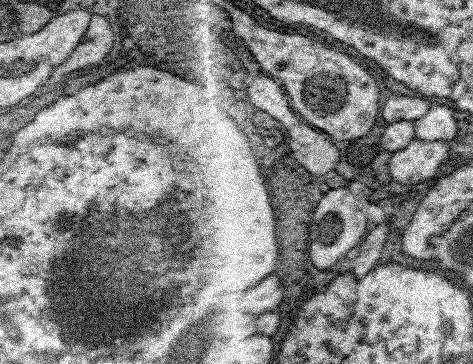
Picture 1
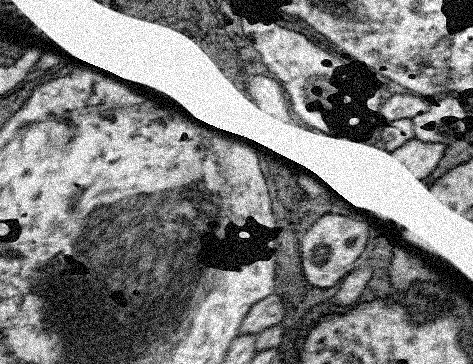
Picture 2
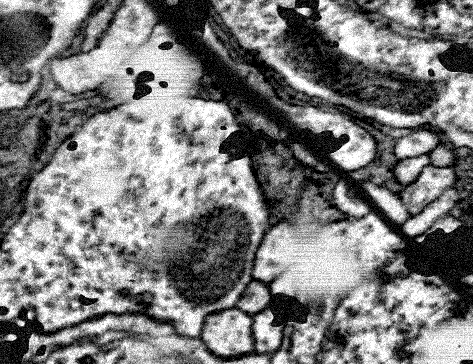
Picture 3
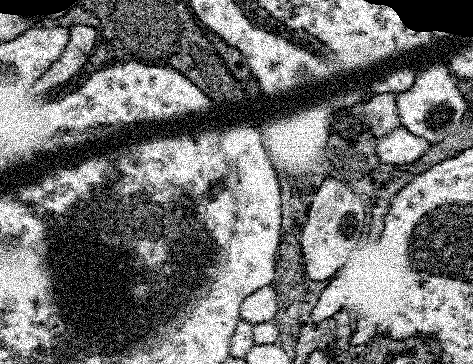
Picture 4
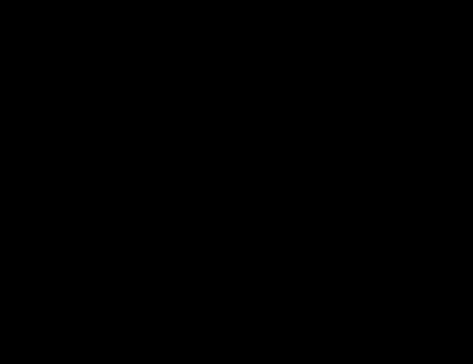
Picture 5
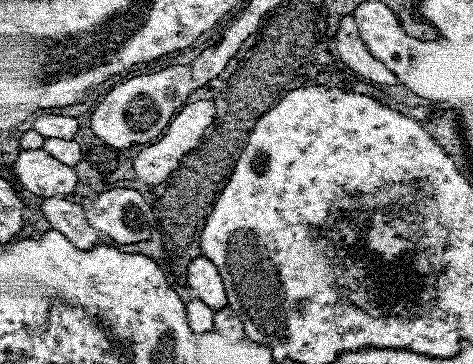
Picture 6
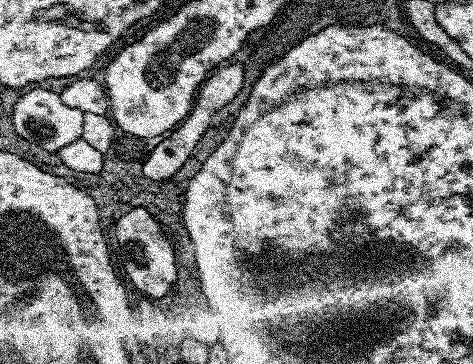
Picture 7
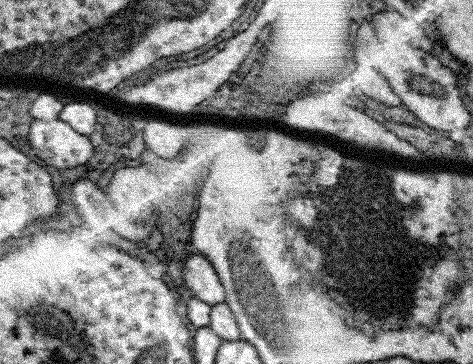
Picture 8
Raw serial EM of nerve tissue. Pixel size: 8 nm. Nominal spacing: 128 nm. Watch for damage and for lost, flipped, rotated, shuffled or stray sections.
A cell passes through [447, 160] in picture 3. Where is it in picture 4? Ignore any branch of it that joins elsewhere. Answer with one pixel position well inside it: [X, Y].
[438, 108]

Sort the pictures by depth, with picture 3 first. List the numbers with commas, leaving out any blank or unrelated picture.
3, 6, 8, 1, 2, 4, 7

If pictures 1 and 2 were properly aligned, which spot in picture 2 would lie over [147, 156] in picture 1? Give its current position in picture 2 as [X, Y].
[149, 143]

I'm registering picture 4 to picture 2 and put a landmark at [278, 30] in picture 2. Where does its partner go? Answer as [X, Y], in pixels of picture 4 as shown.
[287, 65]

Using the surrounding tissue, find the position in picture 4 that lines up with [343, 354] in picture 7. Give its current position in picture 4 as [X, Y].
[116, 343]

